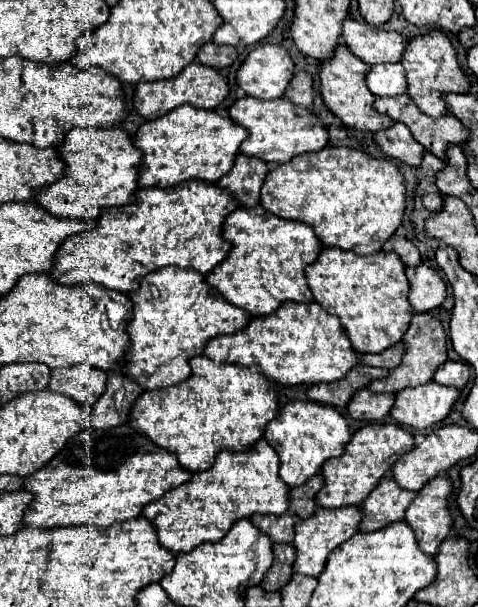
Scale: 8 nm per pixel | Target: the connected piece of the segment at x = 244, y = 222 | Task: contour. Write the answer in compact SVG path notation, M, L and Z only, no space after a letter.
M253 206L231 212L223 222L221 236L231 244L231 250L225 260L205 276L205 284L213 286L229 304L243 308L251 316L265 316L283 302L313 300L303 266L315 262L323 246L311 226L297 220L283 220L261 206Z

